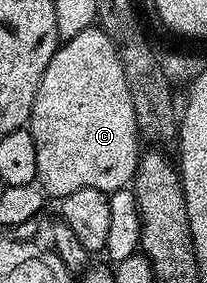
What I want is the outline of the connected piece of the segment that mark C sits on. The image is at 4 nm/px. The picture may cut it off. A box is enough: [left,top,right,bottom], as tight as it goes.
[29,28,141,199]

